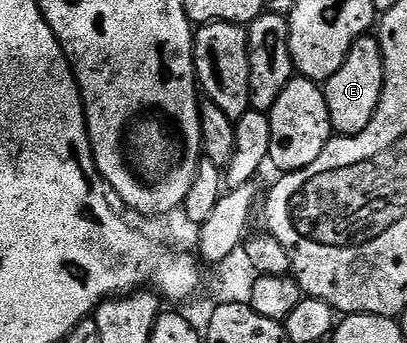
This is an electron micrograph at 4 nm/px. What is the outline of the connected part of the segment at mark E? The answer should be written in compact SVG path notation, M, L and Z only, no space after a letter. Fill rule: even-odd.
M379 37L359 38L350 48L342 68L338 68L338 72L334 72L334 76L330 76L322 86L333 131L340 136L361 134L378 108L383 87L384 57Z

